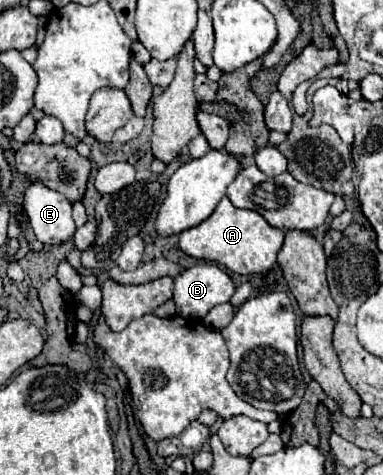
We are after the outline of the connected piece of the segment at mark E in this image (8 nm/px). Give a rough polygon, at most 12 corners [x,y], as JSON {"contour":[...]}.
{"contour":[[31,184],[23,208],[39,242],[73,238],[71,202]]}

